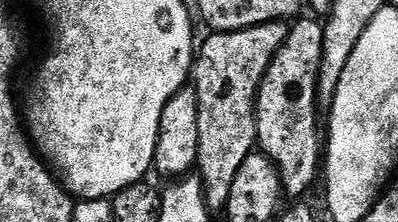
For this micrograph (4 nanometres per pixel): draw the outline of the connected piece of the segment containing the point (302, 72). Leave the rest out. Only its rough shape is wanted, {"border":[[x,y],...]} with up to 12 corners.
{"border":[[300,18],[256,96],[256,142],[284,196],[322,172],[324,26]]}

